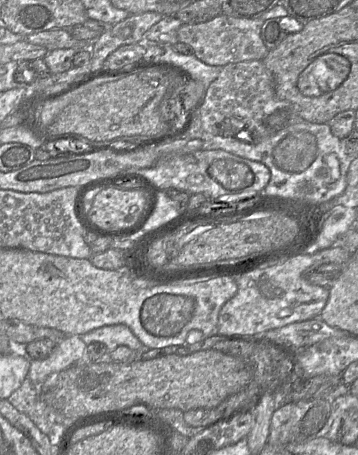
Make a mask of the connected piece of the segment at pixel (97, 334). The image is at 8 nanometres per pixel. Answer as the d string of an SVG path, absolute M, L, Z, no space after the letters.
M124 324L103 326L80 335L80 337L86 345L99 342L104 344L108 351L113 351L119 346L127 346L133 350L143 347L143 343L139 338Z

